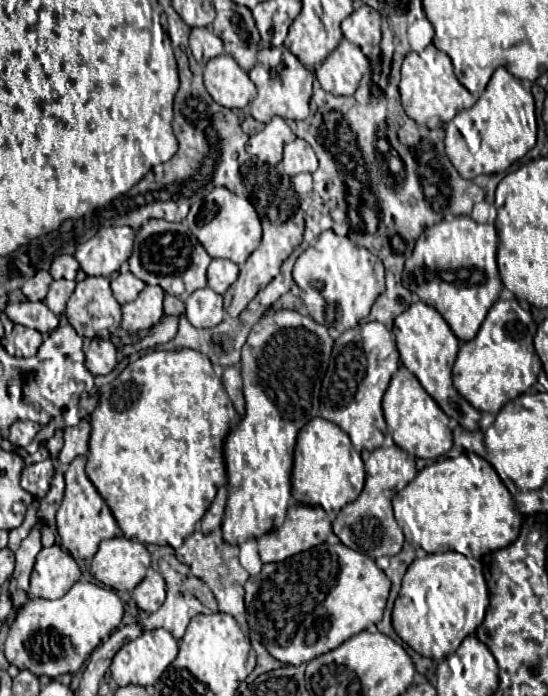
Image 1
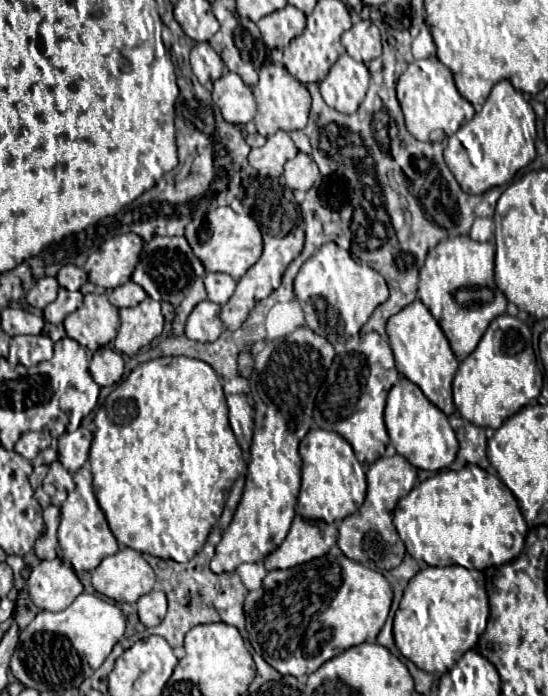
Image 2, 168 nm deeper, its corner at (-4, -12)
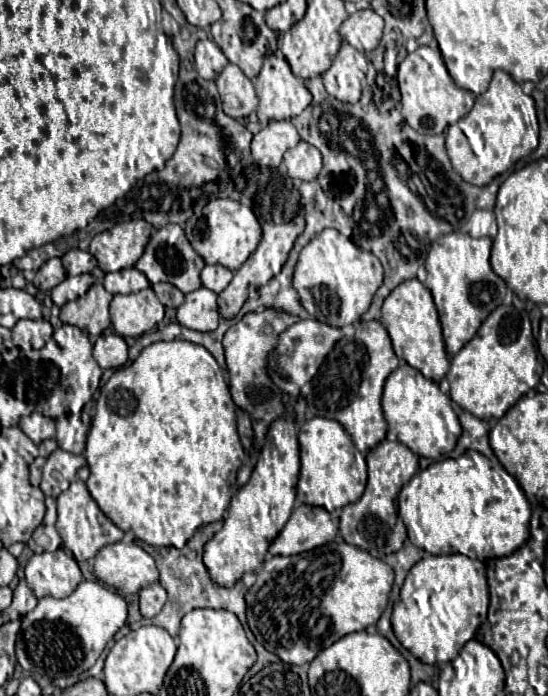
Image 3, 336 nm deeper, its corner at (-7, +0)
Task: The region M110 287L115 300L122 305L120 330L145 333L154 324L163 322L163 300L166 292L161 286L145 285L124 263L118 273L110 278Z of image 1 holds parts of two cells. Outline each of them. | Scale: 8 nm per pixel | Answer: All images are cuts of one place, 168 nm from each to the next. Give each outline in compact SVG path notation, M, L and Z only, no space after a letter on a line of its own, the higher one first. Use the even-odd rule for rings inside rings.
M124 263L118 273L110 278L111 291L119 305L134 301L144 286L145 282L133 275L128 263Z
M144 286L134 301L129 301L121 306L123 311L121 332L127 330L129 334L133 334L133 332L142 330L141 333L145 333L154 324L163 322L165 296L166 292L161 286Z

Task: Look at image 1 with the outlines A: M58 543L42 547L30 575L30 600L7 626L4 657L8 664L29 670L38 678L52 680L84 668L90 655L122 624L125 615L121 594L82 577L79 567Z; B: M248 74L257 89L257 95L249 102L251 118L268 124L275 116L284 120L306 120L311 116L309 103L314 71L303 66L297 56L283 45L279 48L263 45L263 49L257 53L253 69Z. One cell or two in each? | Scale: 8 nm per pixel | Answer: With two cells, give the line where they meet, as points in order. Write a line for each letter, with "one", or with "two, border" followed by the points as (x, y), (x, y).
A: two, border (82, 578), (61, 597), (56, 599), (31, 598)
B: one

